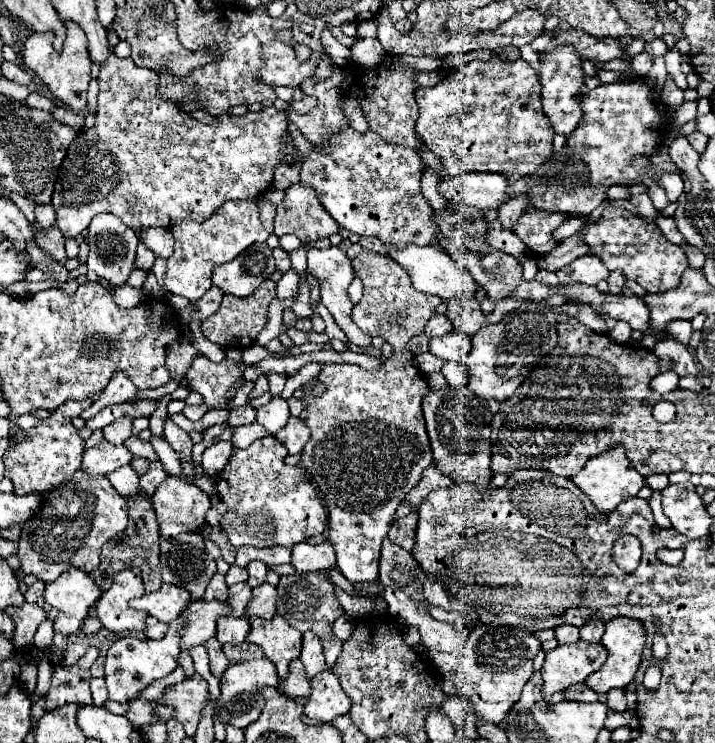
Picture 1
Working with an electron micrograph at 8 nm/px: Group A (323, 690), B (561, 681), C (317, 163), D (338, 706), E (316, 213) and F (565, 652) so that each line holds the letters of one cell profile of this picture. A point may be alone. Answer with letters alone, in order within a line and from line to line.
A D
B F
C
E

